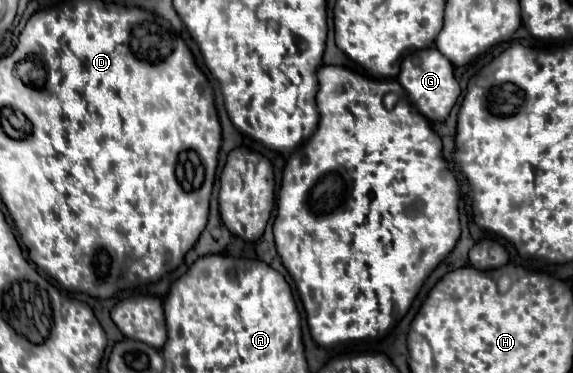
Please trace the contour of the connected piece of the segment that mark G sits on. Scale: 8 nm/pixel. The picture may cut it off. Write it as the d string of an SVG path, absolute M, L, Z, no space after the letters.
M424 48L424 50L416 50L410 52L404 60L402 60L402 70L398 76L398 82L404 86L404 90L408 92L412 104L430 120L430 122L444 122L452 110L452 106L456 104L458 96L460 96L460 86L454 78L454 66L450 64L450 60L446 60L446 56L442 56L436 48Z

